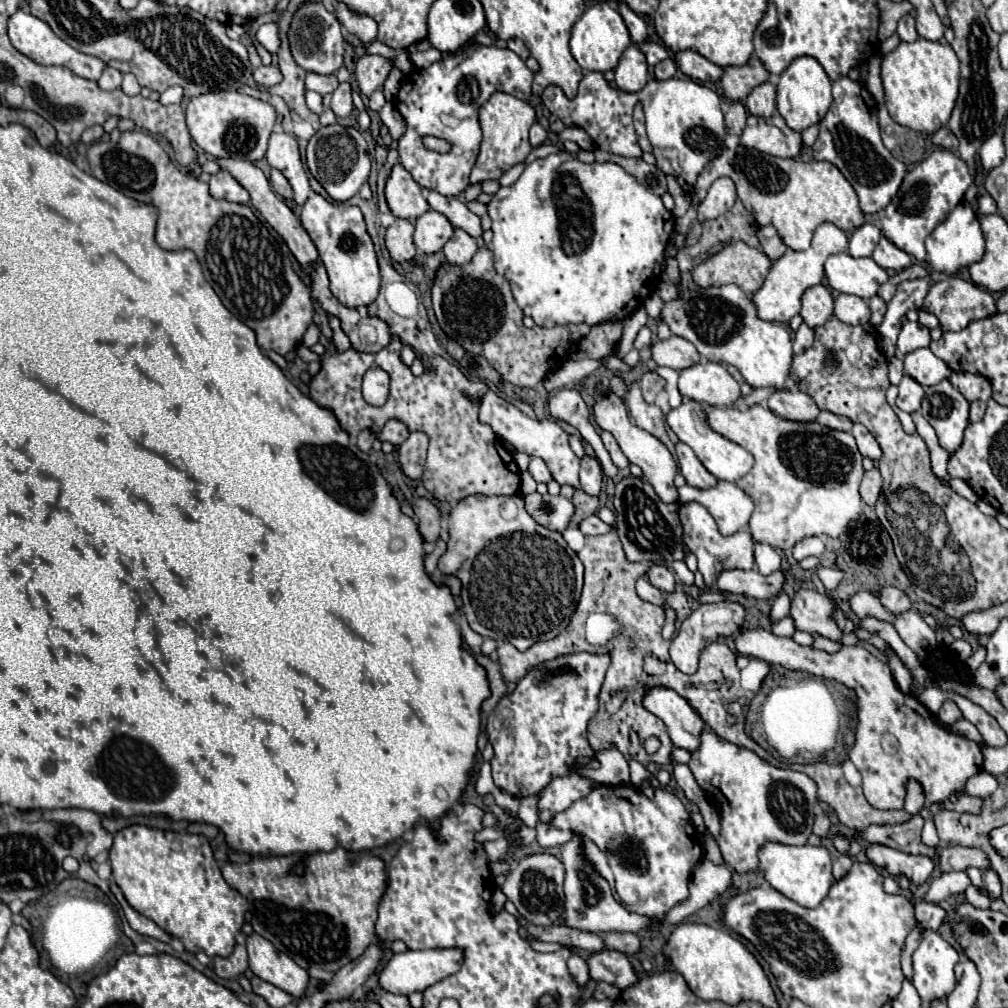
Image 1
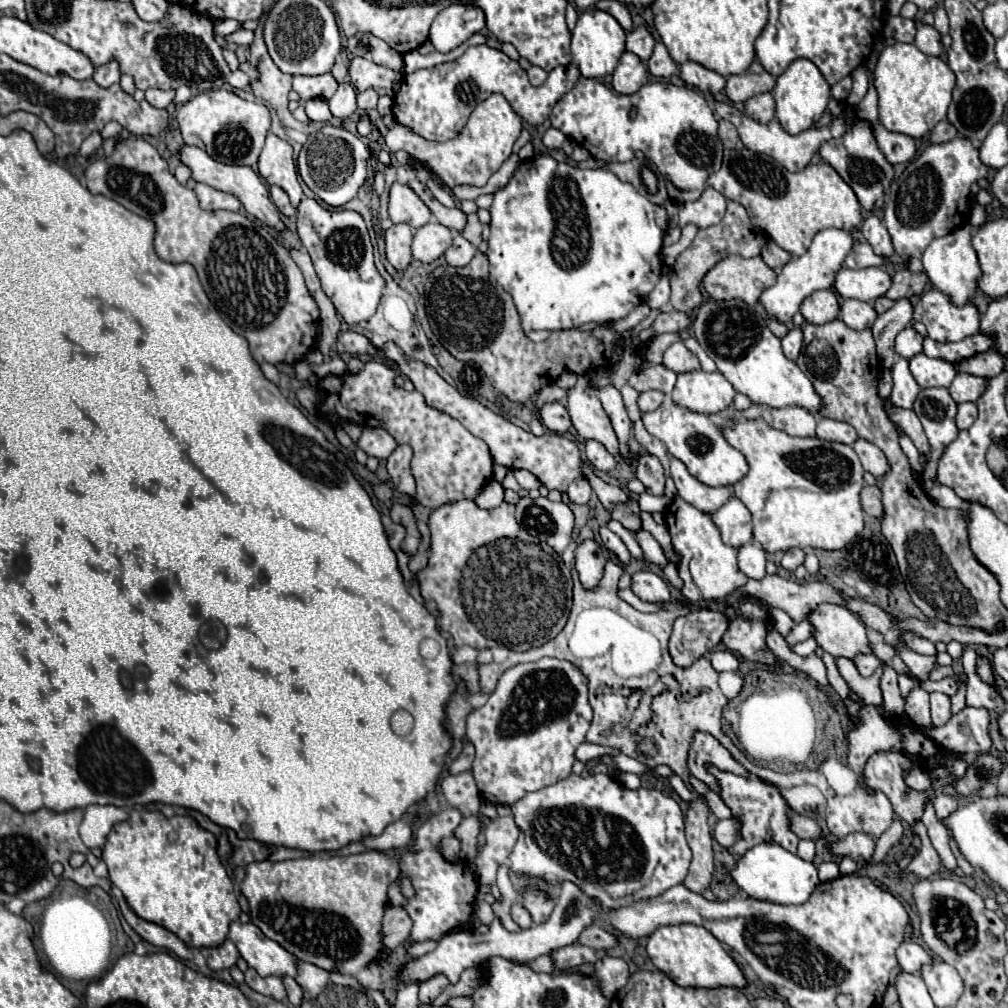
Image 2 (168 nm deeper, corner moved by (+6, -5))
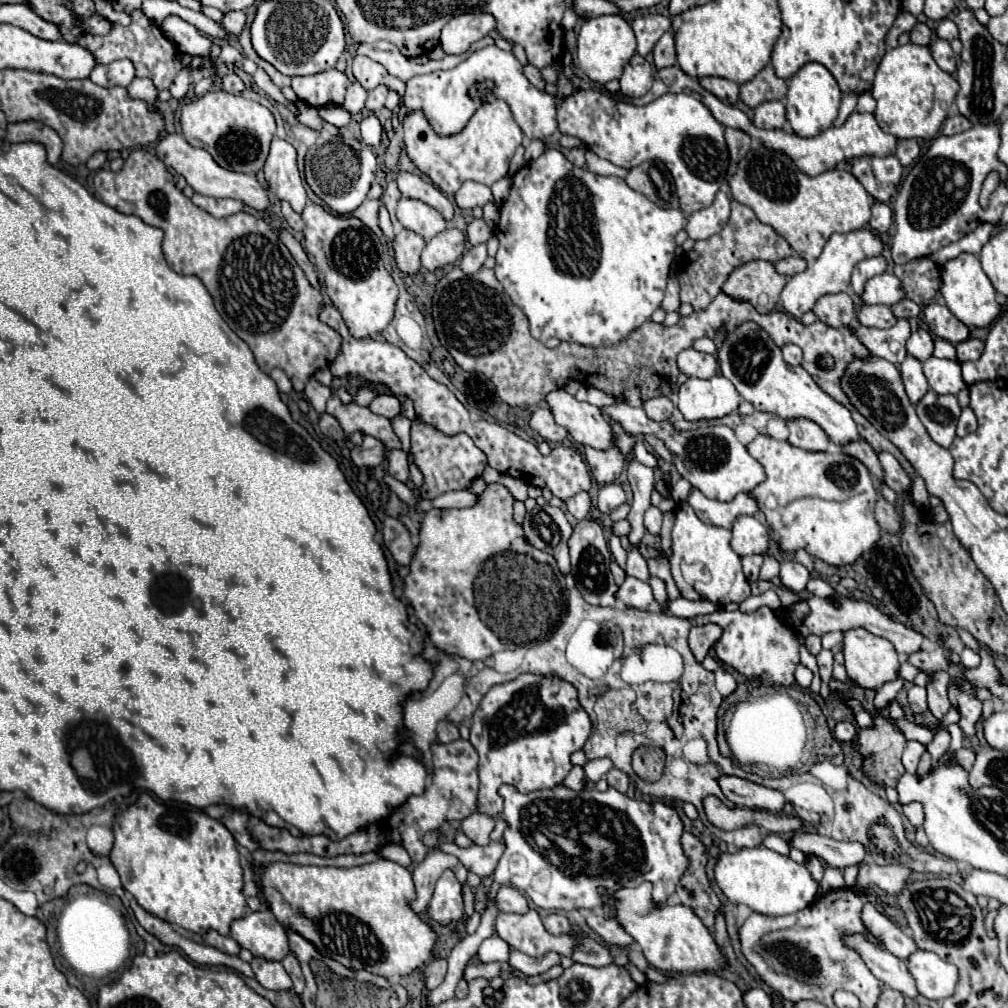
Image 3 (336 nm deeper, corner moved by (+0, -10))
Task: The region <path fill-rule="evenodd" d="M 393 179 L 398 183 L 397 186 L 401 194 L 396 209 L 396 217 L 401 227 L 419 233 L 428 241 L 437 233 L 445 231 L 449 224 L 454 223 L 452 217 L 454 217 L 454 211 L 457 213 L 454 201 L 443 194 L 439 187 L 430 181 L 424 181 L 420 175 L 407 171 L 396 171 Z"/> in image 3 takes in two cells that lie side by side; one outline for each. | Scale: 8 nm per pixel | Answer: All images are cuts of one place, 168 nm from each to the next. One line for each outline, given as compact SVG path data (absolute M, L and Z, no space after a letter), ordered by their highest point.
M396 171L393 179L398 183L401 196L424 201L440 212L440 215L444 217L448 224L454 223L452 217L454 217L454 211L457 213L454 201L443 194L439 187L430 183L430 181L424 181L420 175L407 171Z
M401 196L397 205L396 217L401 227L419 233L426 241L449 225L440 212L419 199Z

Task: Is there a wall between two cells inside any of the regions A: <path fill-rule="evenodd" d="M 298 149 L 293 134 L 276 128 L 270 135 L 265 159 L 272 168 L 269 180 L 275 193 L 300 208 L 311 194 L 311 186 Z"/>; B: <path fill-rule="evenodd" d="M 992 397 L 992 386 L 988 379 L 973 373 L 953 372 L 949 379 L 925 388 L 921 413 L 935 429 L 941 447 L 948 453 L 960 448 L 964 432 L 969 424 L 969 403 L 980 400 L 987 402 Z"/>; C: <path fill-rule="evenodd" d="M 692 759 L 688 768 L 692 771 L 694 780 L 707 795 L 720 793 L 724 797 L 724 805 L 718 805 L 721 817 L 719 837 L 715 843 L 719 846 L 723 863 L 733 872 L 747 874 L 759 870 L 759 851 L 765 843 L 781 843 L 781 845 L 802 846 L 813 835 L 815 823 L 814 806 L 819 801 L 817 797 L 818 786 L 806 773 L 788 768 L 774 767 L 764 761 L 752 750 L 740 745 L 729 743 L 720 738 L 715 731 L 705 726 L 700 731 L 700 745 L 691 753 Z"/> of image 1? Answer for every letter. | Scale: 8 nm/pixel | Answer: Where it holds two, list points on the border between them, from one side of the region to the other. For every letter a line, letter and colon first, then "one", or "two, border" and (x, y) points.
A: two, border (272, 168), (277, 168), (289, 183), (292, 191), (292, 201)
B: two, border (949, 379), (951, 384), (969, 402)
C: one

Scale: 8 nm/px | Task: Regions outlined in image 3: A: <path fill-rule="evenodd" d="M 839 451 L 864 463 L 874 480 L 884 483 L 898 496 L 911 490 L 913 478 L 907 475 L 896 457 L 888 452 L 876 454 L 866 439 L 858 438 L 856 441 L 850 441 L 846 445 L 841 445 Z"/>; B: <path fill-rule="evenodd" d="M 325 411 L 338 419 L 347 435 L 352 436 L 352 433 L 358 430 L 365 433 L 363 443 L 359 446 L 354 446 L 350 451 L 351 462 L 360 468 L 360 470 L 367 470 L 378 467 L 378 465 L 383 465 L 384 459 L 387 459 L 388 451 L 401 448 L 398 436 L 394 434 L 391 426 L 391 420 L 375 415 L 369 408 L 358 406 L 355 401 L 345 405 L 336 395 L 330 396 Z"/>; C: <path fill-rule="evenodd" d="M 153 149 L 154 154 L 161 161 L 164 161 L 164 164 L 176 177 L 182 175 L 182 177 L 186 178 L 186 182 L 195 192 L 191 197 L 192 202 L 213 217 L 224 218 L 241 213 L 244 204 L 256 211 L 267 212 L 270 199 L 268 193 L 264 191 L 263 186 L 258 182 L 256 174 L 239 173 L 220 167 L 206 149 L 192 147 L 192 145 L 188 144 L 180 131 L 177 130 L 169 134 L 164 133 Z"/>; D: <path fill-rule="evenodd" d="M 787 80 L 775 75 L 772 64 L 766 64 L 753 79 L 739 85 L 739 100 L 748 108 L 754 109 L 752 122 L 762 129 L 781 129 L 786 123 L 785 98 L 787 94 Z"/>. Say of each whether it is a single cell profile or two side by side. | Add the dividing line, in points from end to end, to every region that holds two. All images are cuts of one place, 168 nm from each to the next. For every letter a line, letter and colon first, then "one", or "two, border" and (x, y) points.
A: two, border (878, 454), (877, 459), (882, 470), (882, 482)
B: two, border (365, 435), (375, 436), (388, 450)
C: two, border (195, 192), (215, 197), (236, 198), (244, 203)
D: two, border (783, 101), (781, 99), (766, 100), (753, 108)

